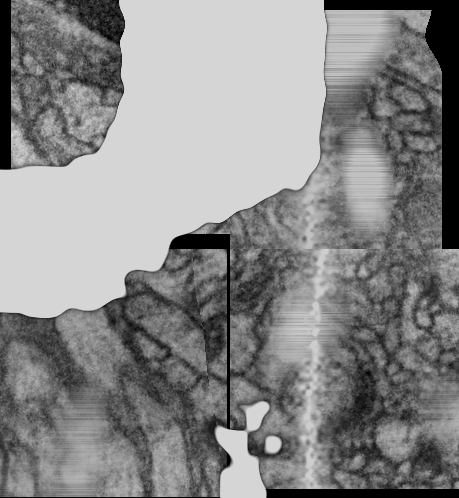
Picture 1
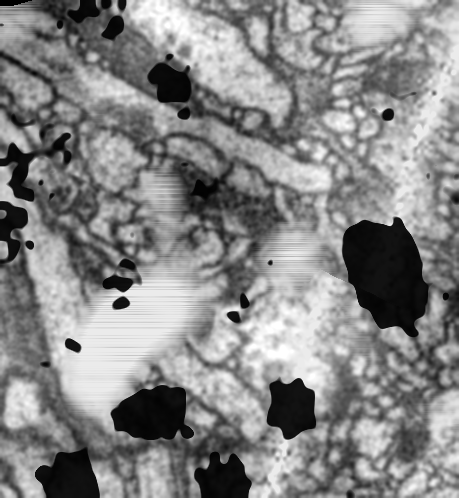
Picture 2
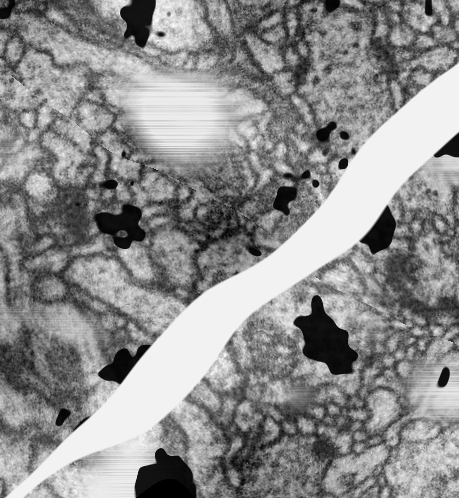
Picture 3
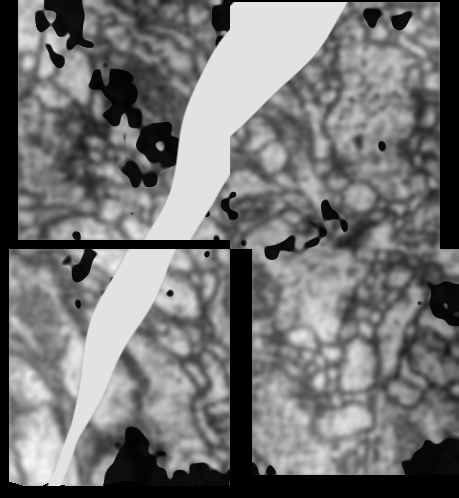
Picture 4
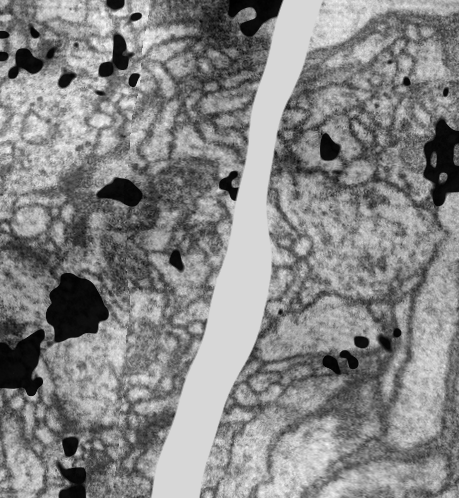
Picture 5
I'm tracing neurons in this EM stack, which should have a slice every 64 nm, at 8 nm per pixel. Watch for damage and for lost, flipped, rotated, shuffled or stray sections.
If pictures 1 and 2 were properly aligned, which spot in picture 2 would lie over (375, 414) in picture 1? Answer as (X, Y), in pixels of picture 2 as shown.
(352, 410)

